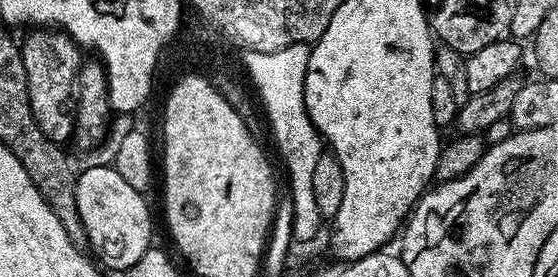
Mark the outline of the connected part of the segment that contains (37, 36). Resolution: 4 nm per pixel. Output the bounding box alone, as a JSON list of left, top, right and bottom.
[21,28,81,144]

